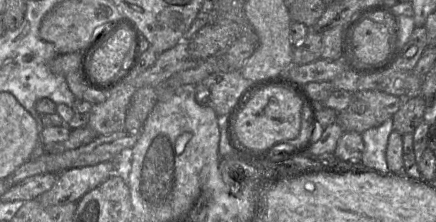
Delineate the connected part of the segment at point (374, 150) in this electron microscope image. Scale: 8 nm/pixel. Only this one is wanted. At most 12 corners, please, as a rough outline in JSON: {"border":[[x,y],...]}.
{"border":[[393,120],[363,132],[362,162],[390,174],[387,145]]}

